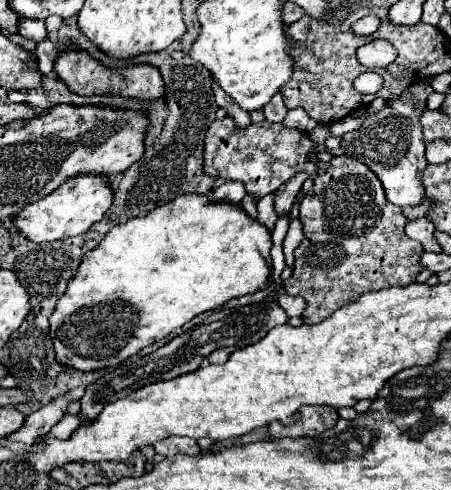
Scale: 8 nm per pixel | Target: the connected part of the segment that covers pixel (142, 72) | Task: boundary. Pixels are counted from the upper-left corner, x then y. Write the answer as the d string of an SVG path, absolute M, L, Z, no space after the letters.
M70 49L60 53L54 71L60 77L60 81L64 81L66 87L78 95L120 95L120 97L130 97L140 101L154 101L164 97L164 83L160 79L160 71L156 71L156 67L152 65L134 65L134 67L114 71L100 65L88 53Z

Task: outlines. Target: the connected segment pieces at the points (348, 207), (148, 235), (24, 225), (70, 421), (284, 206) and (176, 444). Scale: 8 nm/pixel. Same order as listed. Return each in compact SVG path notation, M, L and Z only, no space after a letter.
M348 155L332 157L330 169L326 169L314 179L312 191L304 197L300 205L300 221L304 229L304 239L294 251L296 261L292 277L282 281L282 287L288 295L304 297L306 309L300 317L306 325L320 323L332 311L340 309L342 303L358 299L364 291L378 291L392 285L410 285L424 269L424 265L420 263L424 249L420 247L420 243L408 239L404 233L404 225L408 219L396 205L388 203L380 179L364 163Z
M180 195L172 203L156 207L146 217L132 217L132 219L128 219L128 223L112 227L112 231L108 231L108 235L98 243L98 247L88 251L82 257L82 263L80 263L76 275L68 281L64 295L56 301L56 309L50 317L50 335L52 335L52 343L54 343L56 361L64 367L72 367L78 371L96 371L102 367L120 365L124 359L136 355L140 349L168 337L174 329L180 329L184 323L192 321L196 315L200 315L204 311L212 311L216 307L222 307L226 301L230 301L234 297L242 297L242 295L264 289L268 285L270 273L272 273L272 261L268 257L270 249L272 249L272 237L264 225L260 225L256 219L250 219L240 205L212 203L208 195Z
M78 175L76 179L68 179L50 195L38 199L32 205L26 205L18 215L14 215L12 223L16 229L30 239L32 243L46 243L56 241L72 235L82 235L104 217L104 213L112 205L112 189L102 175Z
M64 415L58 423L56 423L56 427L52 427L50 431L48 431L48 435L44 435L42 439L48 439L48 437L56 437L56 439L70 439L70 435L78 429L78 423L80 419L78 419L78 415Z
M308 173L294 175L288 183L284 183L284 187L280 187L280 191L274 193L274 211L276 211L278 217L290 215L290 211L292 211L292 203L294 203L294 197L296 197L298 189L302 187L302 183L304 183L308 177L310 177Z
M168 437L164 441L154 443L156 453L164 455L164 457L174 457L178 453L186 453L186 455L200 455L200 447L196 443L196 439L188 439L188 437Z

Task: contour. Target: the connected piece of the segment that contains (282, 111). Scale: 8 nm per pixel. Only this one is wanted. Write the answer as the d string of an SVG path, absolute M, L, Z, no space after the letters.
M276 93L276 95L272 97L272 101L270 101L262 111L264 111L266 121L282 121L282 119L286 117L286 113L288 113L288 109L286 109L280 93Z

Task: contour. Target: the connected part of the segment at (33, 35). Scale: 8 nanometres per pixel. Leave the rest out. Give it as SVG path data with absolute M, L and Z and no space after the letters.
M22 19L20 21L20 35L24 35L26 39L32 39L34 43L46 41L48 33L46 33L46 25L44 21L34 21L34 19Z

